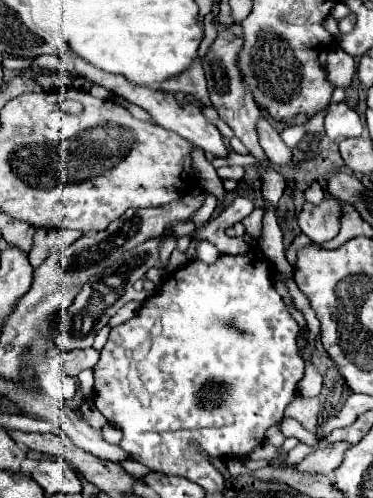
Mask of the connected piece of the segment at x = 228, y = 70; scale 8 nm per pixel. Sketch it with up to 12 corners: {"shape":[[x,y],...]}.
{"shape":[[217,25],[203,59],[209,99],[261,167],[257,109],[237,53],[241,27]]}

